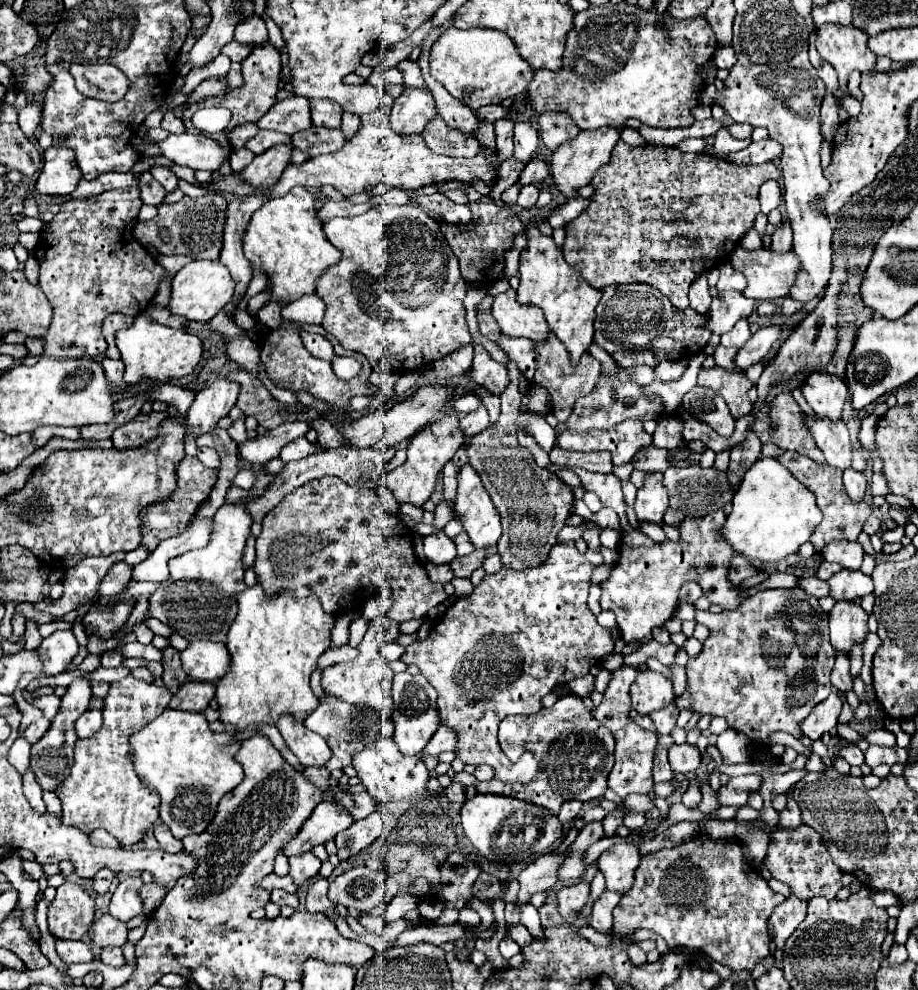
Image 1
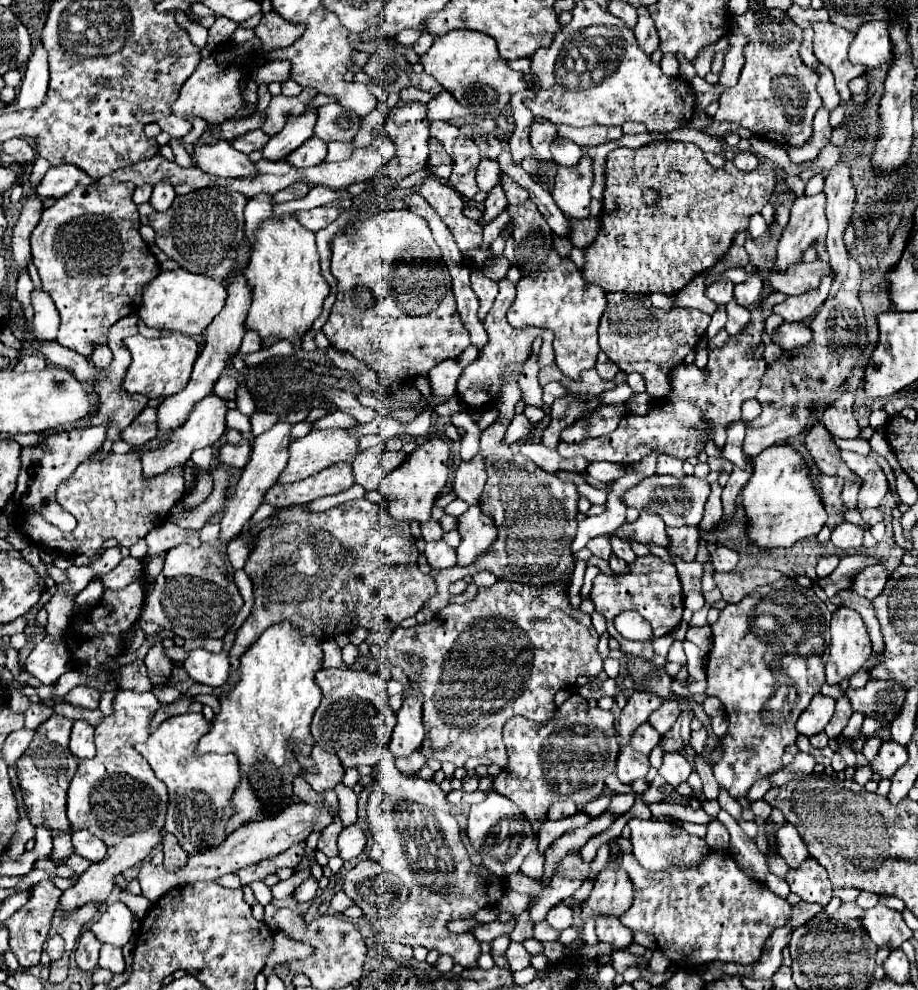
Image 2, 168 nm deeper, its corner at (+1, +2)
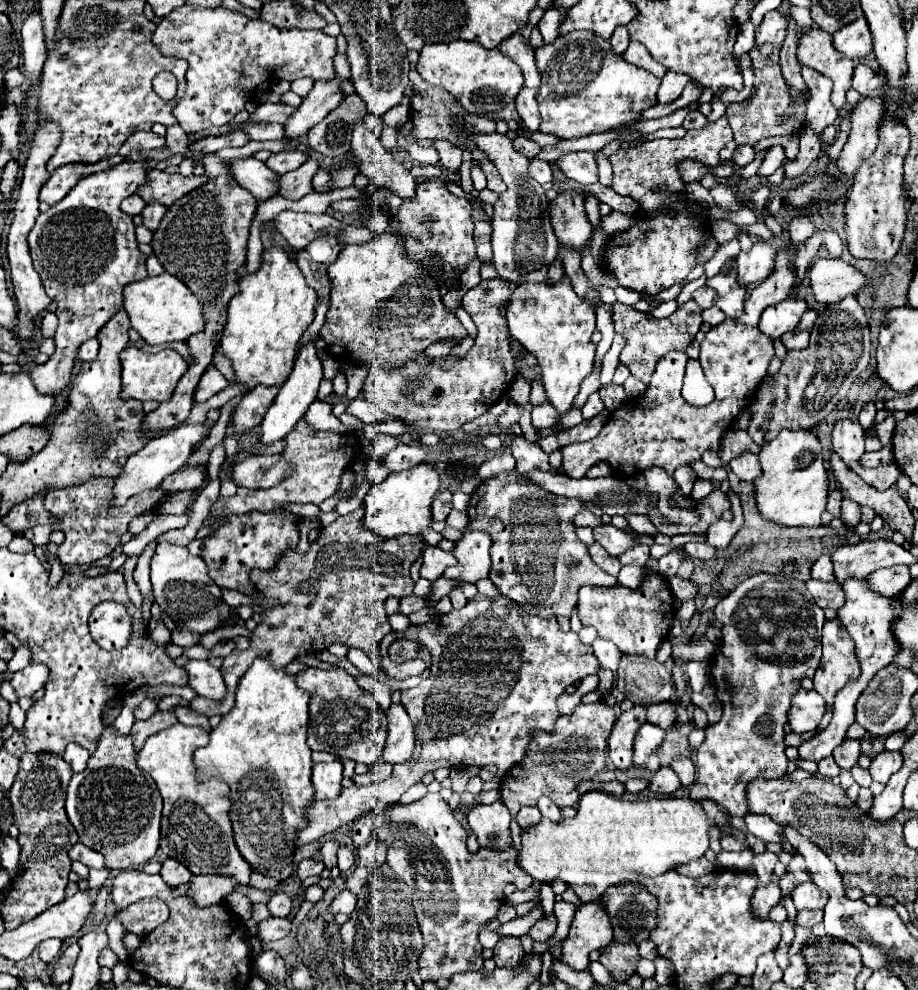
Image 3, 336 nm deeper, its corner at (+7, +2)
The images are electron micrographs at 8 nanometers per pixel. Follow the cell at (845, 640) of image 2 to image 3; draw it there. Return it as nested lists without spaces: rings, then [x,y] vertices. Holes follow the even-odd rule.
[[[838,617],[826,621],[822,629],[822,661],[814,675],[814,689],[830,705],[834,703],[836,691],[850,679],[856,679],[856,675],[860,675],[860,663],[854,641]]]

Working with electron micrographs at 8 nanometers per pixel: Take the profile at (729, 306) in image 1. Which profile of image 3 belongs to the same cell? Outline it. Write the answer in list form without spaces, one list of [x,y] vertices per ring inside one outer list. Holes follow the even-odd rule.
[[[756,241],[750,251],[740,251],[736,257],[738,265],[738,283],[744,289],[750,289],[764,281],[772,273],[776,249],[772,243]]]

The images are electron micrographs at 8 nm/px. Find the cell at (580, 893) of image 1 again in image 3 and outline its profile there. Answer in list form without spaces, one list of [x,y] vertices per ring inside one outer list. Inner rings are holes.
[[[546,913],[536,923],[536,927],[532,927],[532,931],[530,931],[534,941],[548,941],[554,933],[556,933],[556,917],[554,917],[554,913]]]

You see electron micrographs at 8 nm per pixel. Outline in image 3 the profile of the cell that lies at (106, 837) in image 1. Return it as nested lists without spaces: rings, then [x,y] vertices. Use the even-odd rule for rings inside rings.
[[[76,843],[76,845],[70,849],[68,855],[70,855],[70,859],[80,861],[80,863],[84,863],[86,867],[92,867],[92,869],[102,869],[102,867],[106,867],[106,865],[104,865],[104,855],[100,855],[98,851],[94,851],[94,849],[90,849],[90,847],[82,845],[82,843]]]

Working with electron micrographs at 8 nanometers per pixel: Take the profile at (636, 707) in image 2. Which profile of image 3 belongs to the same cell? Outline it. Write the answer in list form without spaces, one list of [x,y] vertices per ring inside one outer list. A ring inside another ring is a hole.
[[[634,705],[630,711],[624,711],[608,737],[608,753],[616,767],[628,769],[632,765],[632,741],[640,725],[646,723],[646,707]]]

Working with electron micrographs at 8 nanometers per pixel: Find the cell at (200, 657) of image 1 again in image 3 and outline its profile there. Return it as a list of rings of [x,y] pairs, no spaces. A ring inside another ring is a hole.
[[[190,659],[184,669],[188,673],[188,685],[196,691],[196,695],[210,697],[210,699],[224,697],[224,679],[208,659],[204,661]]]

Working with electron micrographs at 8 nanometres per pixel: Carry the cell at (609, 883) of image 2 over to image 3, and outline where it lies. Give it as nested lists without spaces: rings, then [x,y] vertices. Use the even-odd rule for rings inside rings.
[[[602,901],[582,903],[570,925],[570,933],[562,943],[562,959],[572,969],[588,969],[590,951],[604,947],[614,939],[610,915]]]

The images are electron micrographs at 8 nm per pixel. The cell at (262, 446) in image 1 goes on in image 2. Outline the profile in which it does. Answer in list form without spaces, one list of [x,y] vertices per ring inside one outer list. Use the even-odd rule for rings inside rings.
[[[244,439],[238,445],[224,443],[218,451],[226,451],[226,463],[224,463],[224,467],[242,469],[248,463],[248,457],[250,457],[250,443],[244,441]]]

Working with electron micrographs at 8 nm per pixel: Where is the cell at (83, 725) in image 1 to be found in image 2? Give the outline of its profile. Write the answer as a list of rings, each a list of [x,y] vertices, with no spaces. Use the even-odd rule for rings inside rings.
[[[76,721],[70,735],[70,751],[76,759],[92,759],[94,757],[94,727],[86,721]]]

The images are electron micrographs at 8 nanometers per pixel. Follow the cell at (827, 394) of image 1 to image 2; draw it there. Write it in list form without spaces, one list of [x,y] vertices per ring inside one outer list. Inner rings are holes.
[[[842,393],[840,401],[836,403],[838,407],[830,407],[822,415],[824,427],[834,435],[842,439],[854,439],[860,435],[858,421],[854,419],[854,395],[852,393]]]

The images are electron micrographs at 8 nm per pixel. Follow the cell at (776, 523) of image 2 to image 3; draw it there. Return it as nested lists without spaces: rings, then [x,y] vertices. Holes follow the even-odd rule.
[[[780,431],[772,441],[762,445],[758,453],[762,475],[754,479],[754,499],[760,515],[782,527],[820,527],[820,515],[826,509],[828,469],[824,465],[824,449],[812,431]]]

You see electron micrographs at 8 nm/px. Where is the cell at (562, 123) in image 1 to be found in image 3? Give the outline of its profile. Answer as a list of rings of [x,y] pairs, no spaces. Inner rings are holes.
[[[566,153],[560,159],[554,161],[554,165],[572,181],[578,181],[582,185],[590,185],[598,181],[596,173],[596,161],[594,153]]]

